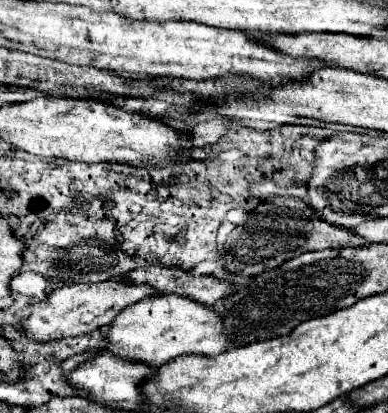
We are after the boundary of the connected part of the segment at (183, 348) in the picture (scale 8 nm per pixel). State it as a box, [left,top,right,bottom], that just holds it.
[104,294,232,368]

